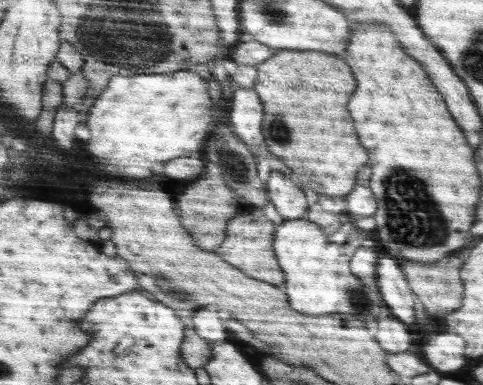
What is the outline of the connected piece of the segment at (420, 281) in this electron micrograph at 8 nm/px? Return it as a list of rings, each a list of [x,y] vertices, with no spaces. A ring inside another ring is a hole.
[[[451,254],[447,264],[415,264],[405,262],[403,266],[407,284],[412,292],[419,296],[425,310],[435,316],[443,312],[453,312],[461,306],[463,298],[463,280],[459,278],[461,258]],[[447,276],[447,286],[445,286]]]

